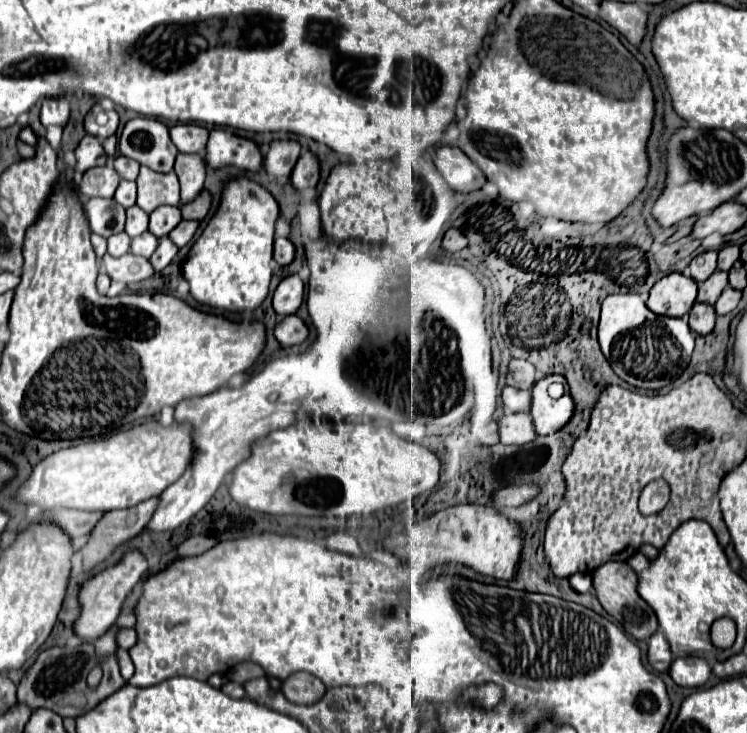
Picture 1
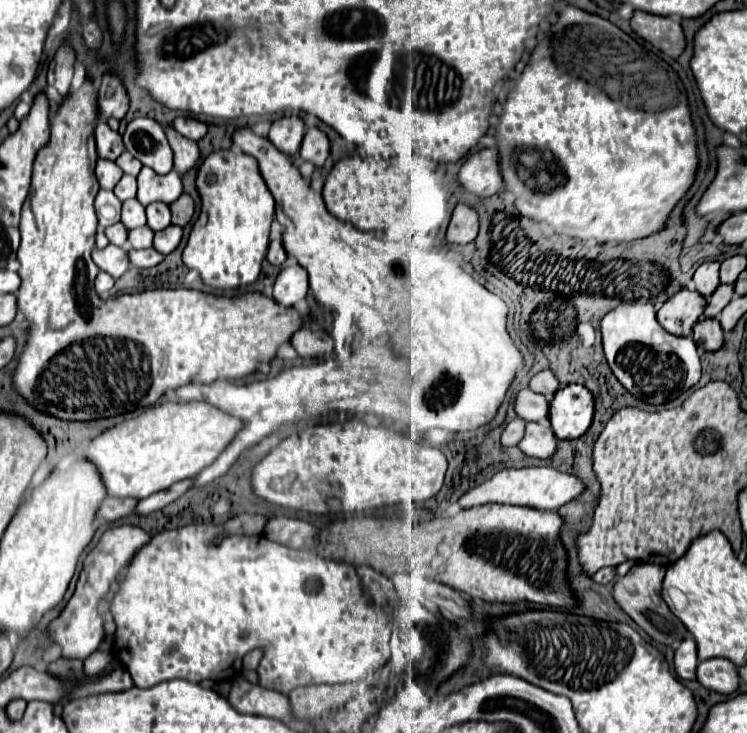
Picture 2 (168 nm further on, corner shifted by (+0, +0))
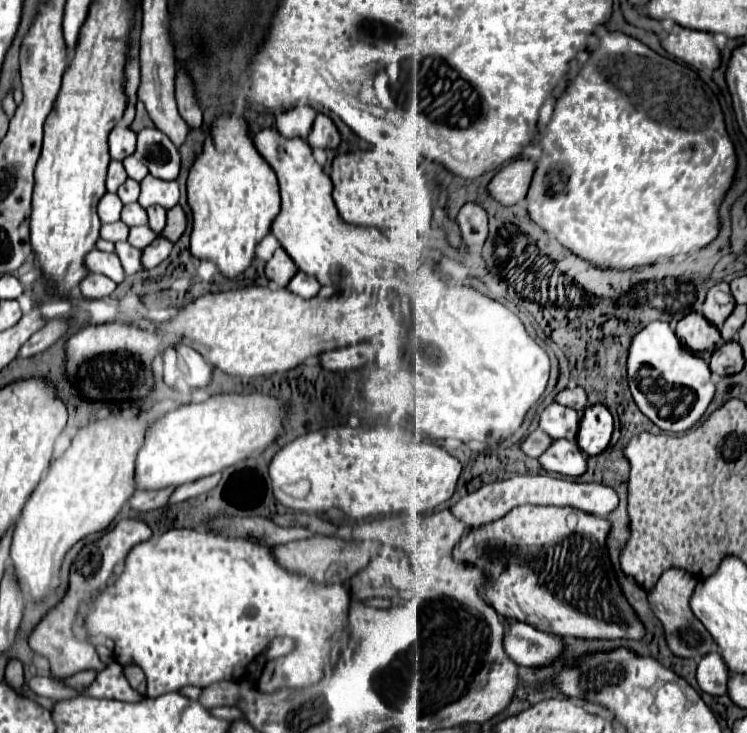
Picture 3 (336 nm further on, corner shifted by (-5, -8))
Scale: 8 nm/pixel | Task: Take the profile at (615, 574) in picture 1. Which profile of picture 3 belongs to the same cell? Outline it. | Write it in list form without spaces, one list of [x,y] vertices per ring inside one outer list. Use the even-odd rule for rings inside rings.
[[[672,568],[672,570],[666,570],[658,580],[658,584],[650,590],[650,606],[658,616],[658,620],[664,624],[670,650],[680,658],[694,658],[694,660],[716,650],[716,644],[710,638],[710,632],[702,626],[702,622],[698,622],[698,618],[694,618],[690,610],[690,594],[694,594],[696,584],[698,584],[698,578],[694,574]]]

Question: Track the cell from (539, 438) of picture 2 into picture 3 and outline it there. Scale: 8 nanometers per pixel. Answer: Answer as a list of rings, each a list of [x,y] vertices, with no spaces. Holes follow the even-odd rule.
[[[554,440],[552,446],[538,460],[542,468],[548,472],[556,472],[564,476],[580,476],[582,472],[586,472],[588,456],[580,450],[576,442]]]

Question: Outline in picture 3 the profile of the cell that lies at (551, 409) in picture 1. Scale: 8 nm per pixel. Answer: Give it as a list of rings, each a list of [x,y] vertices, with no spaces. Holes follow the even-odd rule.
[[[602,404],[588,406],[584,410],[584,416],[580,418],[580,430],[578,430],[578,446],[588,456],[598,456],[606,446],[610,444],[614,432],[614,420],[612,414]]]

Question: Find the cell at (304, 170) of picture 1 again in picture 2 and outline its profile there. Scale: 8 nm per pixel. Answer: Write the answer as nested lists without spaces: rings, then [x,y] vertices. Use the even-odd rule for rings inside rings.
[[[309,128],[305,132],[303,144],[301,144],[303,162],[309,162],[309,164],[315,166],[315,170],[319,170],[319,168],[323,168],[327,156],[329,156],[329,140],[327,140],[327,136],[317,128]]]

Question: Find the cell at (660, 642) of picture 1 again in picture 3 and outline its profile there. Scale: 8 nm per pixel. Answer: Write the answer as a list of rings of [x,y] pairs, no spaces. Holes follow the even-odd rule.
[[[712,652],[700,660],[698,670],[696,670],[696,678],[698,678],[698,684],[704,692],[708,692],[712,696],[726,694],[730,672],[728,672],[728,666],[726,666],[724,658],[720,656],[720,652]]]

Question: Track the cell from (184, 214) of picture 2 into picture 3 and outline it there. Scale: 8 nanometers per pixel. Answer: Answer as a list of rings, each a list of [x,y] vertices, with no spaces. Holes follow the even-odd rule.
[[[174,206],[168,210],[168,216],[166,216],[166,226],[162,230],[162,238],[168,238],[170,242],[176,242],[182,232],[186,228],[186,214],[182,210],[182,206]]]

